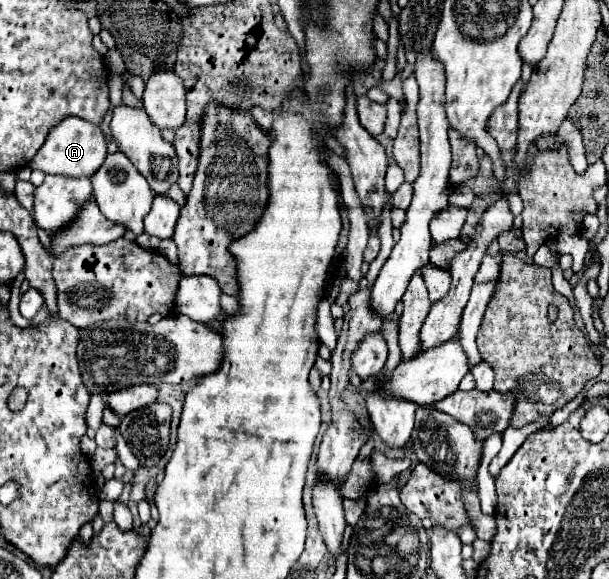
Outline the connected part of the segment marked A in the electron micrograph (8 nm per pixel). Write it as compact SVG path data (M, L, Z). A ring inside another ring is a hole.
M64 117L54 129L50 129L48 139L42 149L28 163L30 169L40 169L50 175L70 175L70 177L90 177L100 169L106 159L106 135L94 123L82 121L80 117Z

